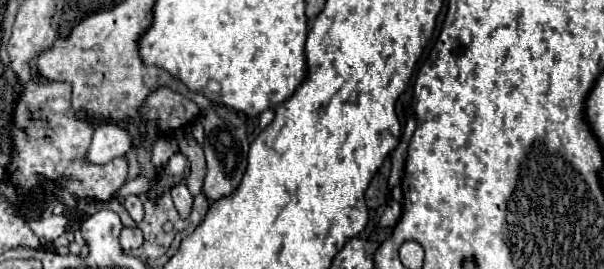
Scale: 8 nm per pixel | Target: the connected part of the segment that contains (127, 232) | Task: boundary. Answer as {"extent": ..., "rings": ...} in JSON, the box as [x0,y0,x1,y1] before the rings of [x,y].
{"extent":[119,227,143,253],"rings":[[[123,227],[119,241],[121,241],[121,247],[127,253],[131,253],[133,249],[137,249],[137,247],[143,245],[143,231],[139,227]]]}

